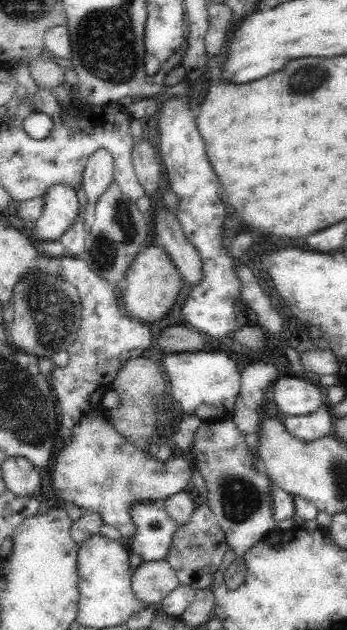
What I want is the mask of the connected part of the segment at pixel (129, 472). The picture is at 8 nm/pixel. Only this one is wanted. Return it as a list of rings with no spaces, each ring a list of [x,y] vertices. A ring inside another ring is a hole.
[[[94,409],[72,427],[69,442],[59,449],[52,471],[52,488],[58,499],[100,514],[103,523],[118,529],[125,541],[136,533],[136,524],[130,518],[132,505],[159,505],[170,495],[184,491],[191,478],[191,465],[182,456],[159,461],[154,450],[146,451],[128,442],[106,418],[97,417]]]

